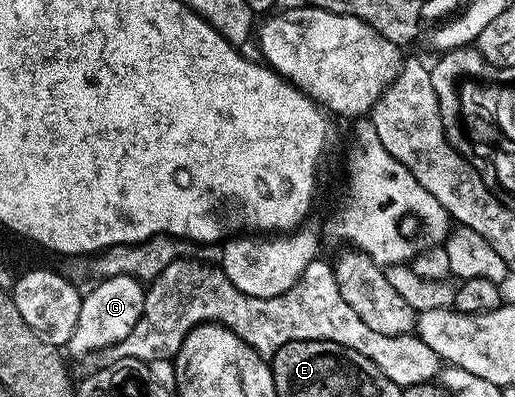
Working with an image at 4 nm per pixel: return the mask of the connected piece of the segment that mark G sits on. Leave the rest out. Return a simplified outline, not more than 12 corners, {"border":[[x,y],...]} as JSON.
{"border":[[132,275],[83,292],[67,354],[121,343],[142,317],[145,284]]}

